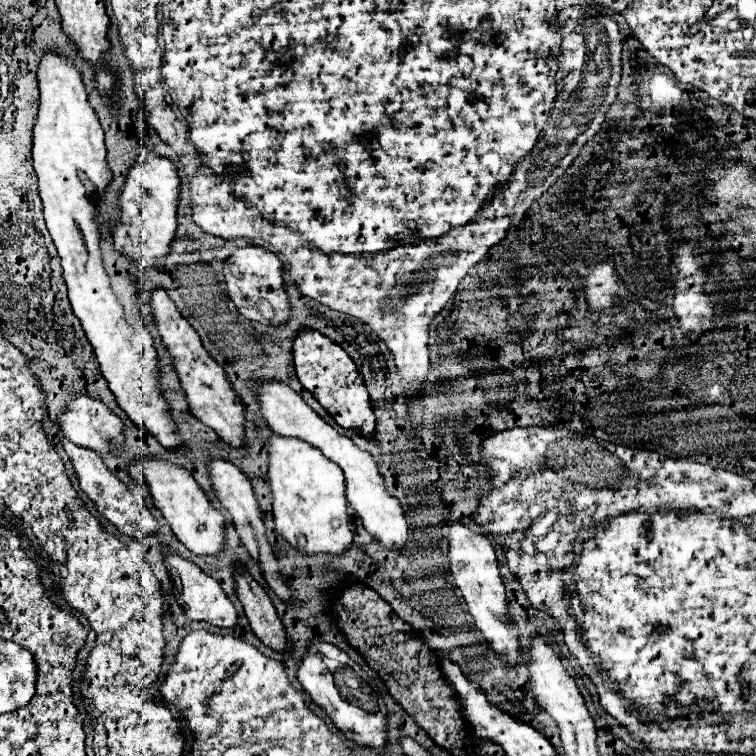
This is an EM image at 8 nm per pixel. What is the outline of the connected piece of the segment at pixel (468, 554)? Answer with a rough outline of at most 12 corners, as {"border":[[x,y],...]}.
{"border":[[449,524],[449,568],[475,626],[509,664],[519,630],[509,624],[491,542]]}

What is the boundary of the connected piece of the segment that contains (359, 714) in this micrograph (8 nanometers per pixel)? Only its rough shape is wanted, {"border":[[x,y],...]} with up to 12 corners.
{"border":[[309,642],[297,680],[351,740],[381,752],[385,704],[367,710],[335,686],[327,660],[351,664],[333,644]]}

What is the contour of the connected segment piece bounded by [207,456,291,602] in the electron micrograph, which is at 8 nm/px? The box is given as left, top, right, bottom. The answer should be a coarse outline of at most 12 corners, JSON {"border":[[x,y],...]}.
{"border":[[207,458],[219,504],[259,562],[273,592],[289,602],[251,482],[229,460]]}

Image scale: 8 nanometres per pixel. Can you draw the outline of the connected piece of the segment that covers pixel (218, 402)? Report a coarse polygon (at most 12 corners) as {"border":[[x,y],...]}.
{"border":[[163,288],[149,308],[189,412],[231,446],[243,406]]}

